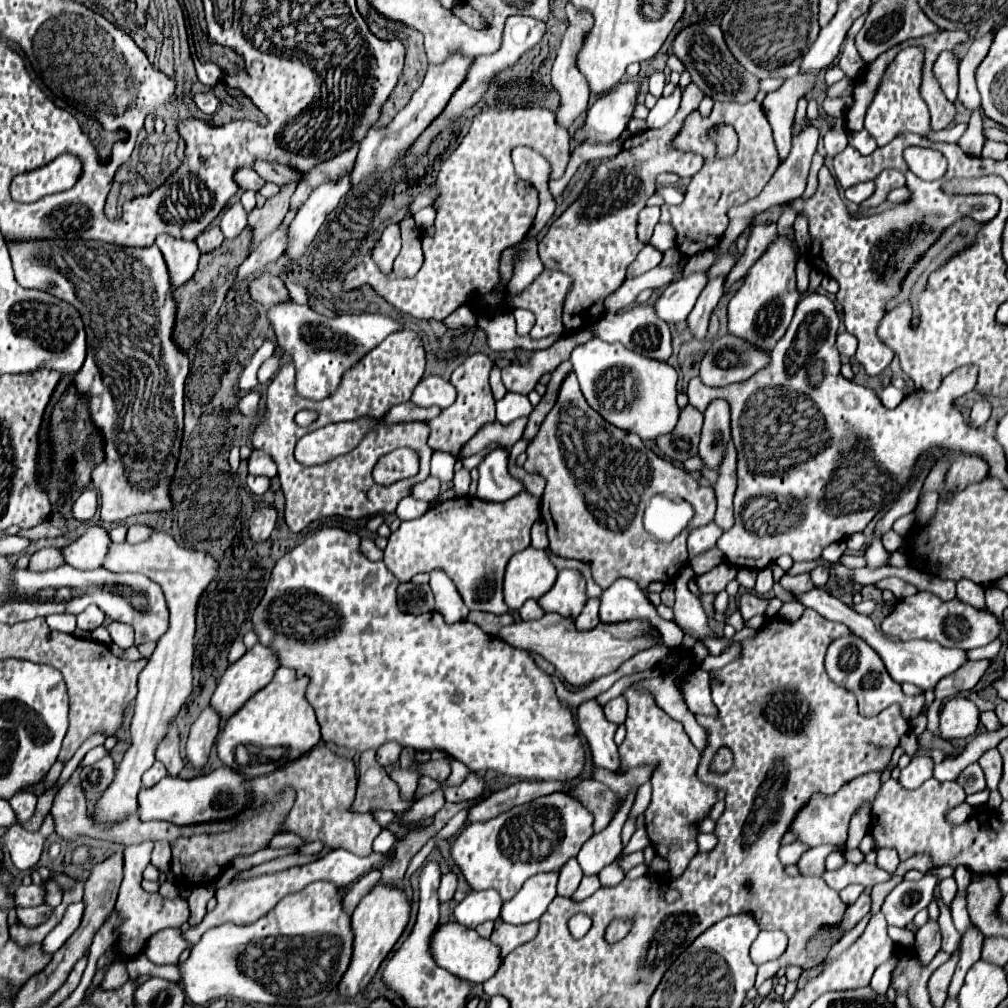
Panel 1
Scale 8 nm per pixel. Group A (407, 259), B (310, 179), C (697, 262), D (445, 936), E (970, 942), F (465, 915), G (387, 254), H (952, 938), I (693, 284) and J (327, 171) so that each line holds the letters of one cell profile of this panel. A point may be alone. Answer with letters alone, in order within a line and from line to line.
A
B J
C
D
E
F
G
H
I

